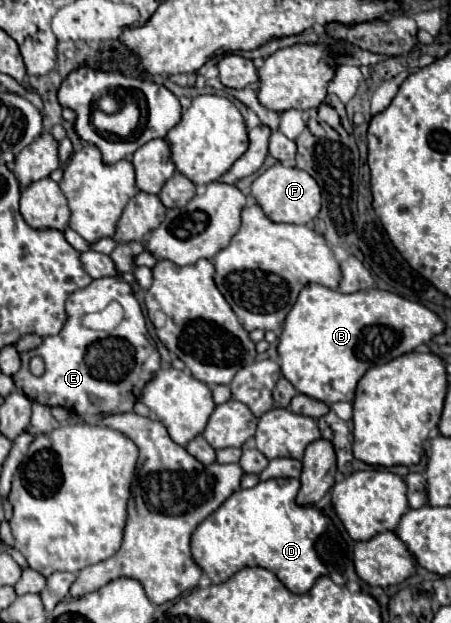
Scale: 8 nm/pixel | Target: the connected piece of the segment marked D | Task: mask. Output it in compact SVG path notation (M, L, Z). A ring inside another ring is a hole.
M267 479L251 489L237 489L213 515L209 515L191 537L191 551L197 565L213 583L223 583L243 567L265 567L273 571L291 593L307 593L321 575L345 571L353 563L355 541L313 505L297 505L299 479Z

